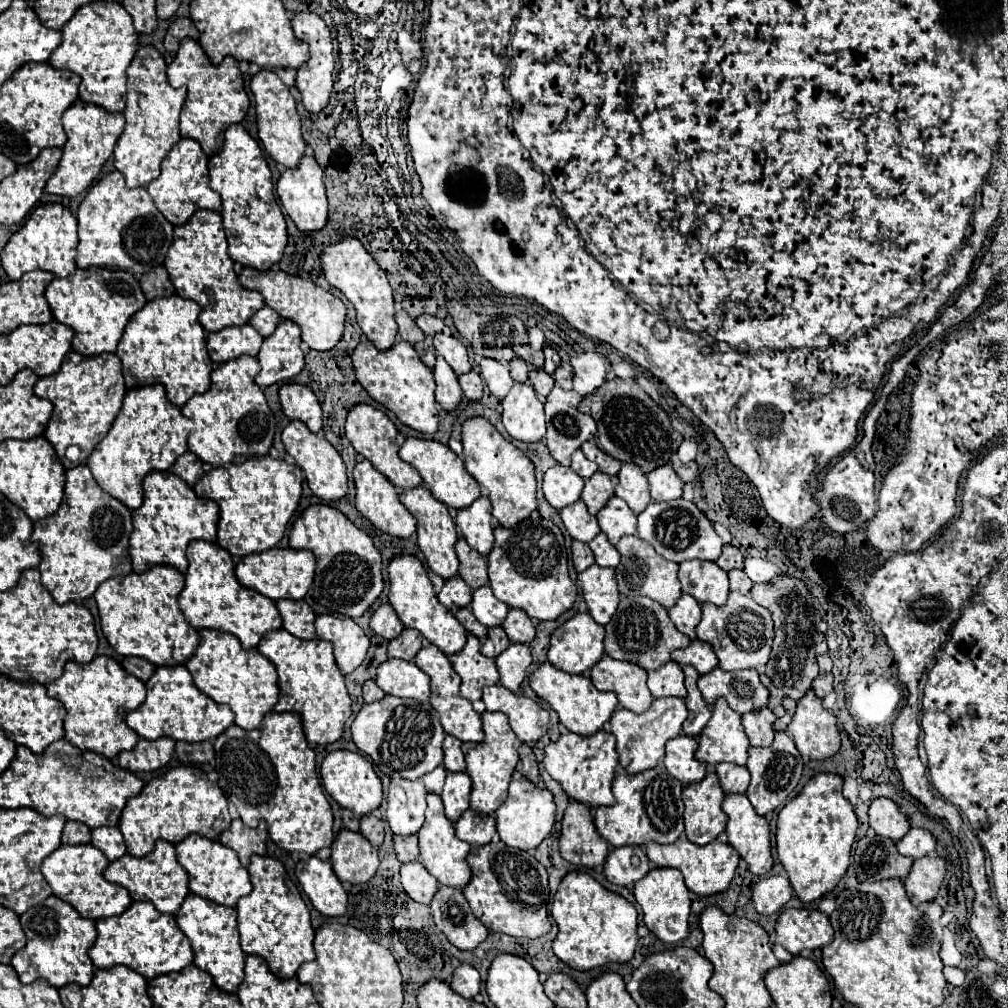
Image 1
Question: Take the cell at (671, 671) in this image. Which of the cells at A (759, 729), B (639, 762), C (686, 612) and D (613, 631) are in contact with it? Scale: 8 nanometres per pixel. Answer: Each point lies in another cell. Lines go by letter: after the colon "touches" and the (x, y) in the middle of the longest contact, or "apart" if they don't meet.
A: apart
B: touches (669, 695)
C: apart
D: touches (659, 667)

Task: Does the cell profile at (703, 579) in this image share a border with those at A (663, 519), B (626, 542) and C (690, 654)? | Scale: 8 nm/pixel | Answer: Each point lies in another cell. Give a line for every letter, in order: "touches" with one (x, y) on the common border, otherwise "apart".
A: touches (697, 559)
B: touches (678, 579)
C: apart

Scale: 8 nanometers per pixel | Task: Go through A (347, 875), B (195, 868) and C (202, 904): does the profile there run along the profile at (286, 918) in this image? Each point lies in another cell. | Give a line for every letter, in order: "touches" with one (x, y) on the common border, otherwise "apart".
A: apart
B: touches (251, 887)
C: touches (238, 932)

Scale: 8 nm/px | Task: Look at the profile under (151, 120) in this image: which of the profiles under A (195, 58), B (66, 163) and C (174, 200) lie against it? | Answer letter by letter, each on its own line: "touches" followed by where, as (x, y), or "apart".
A: touches (184, 99)
B: touches (121, 132)
C: touches (161, 162)

